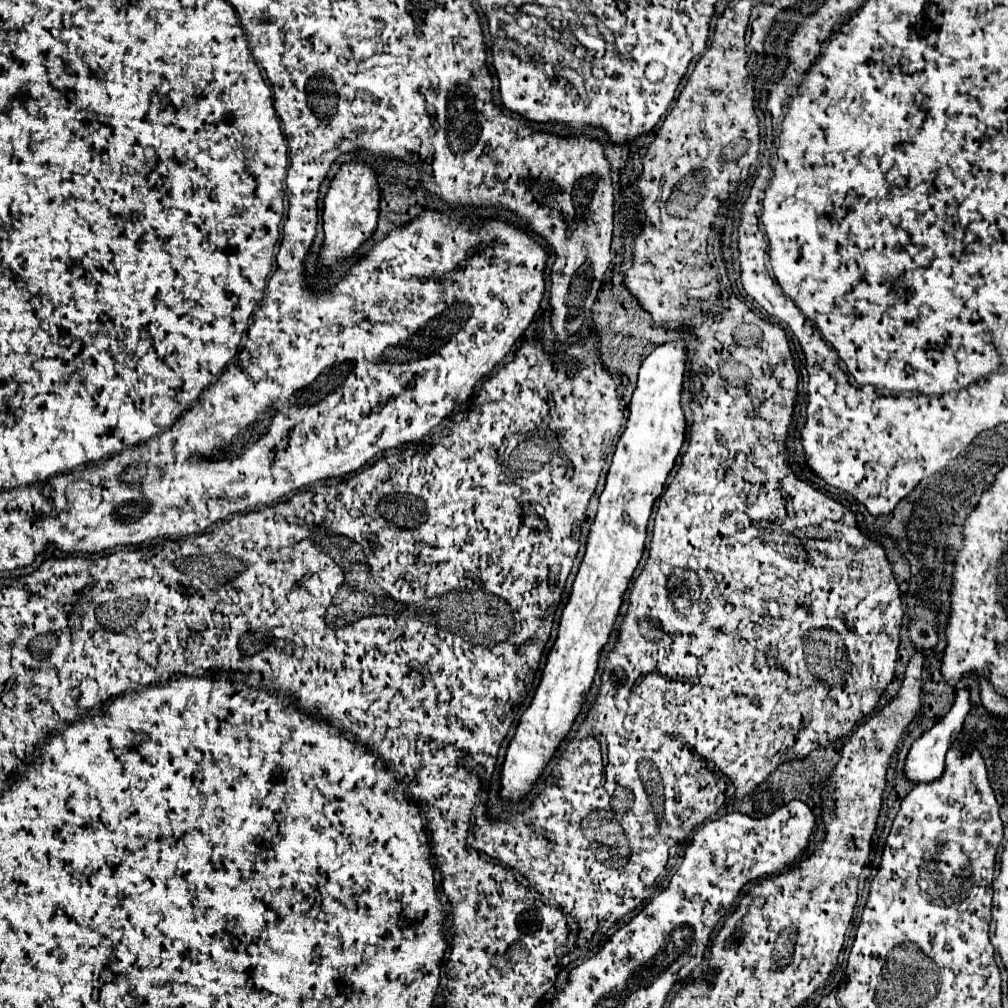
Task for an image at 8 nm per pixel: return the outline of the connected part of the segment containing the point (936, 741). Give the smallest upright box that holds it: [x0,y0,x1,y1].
[904,689,970,783]

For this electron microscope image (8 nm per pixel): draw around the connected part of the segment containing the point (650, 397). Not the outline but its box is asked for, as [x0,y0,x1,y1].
[500,339,686,803]

